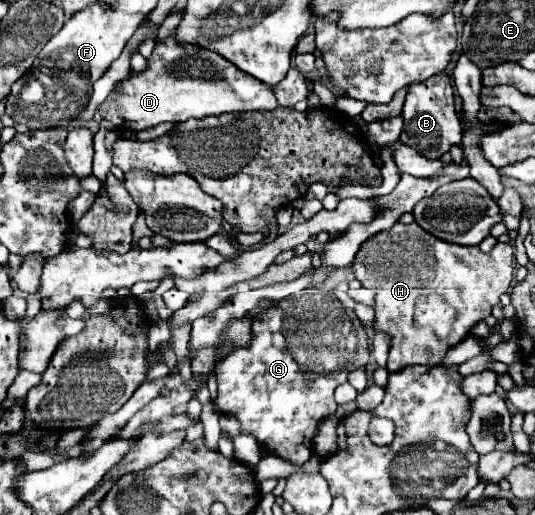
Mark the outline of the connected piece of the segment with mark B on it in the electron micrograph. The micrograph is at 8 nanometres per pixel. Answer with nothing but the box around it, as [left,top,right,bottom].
[401,73,463,161]

